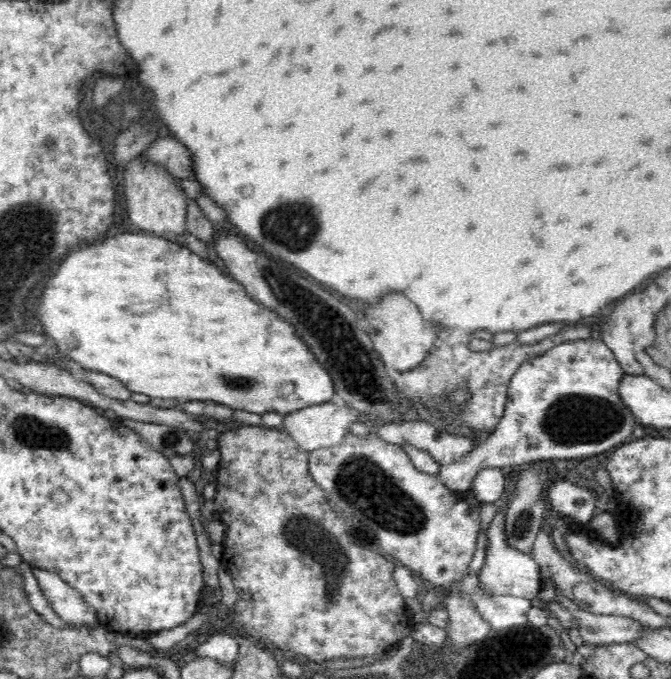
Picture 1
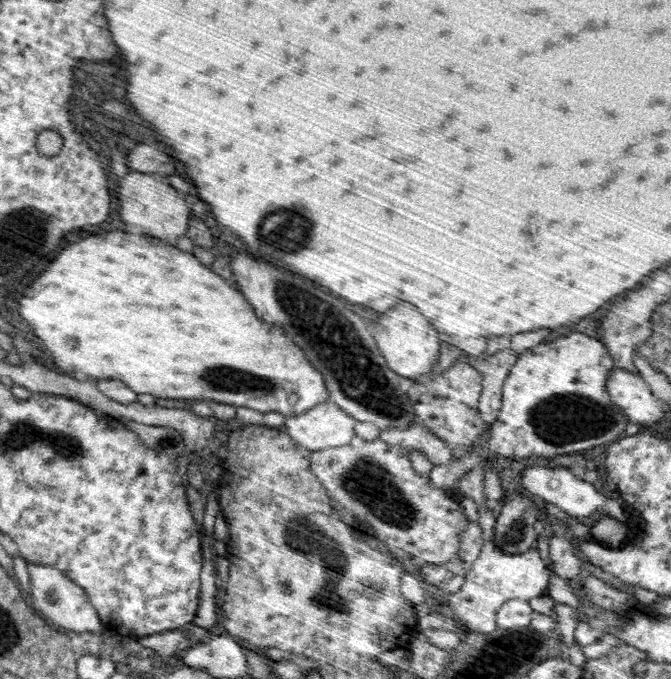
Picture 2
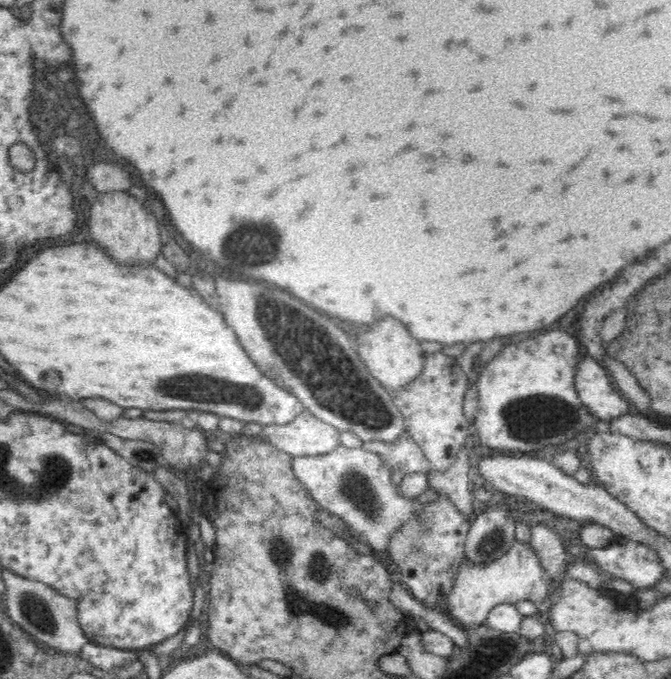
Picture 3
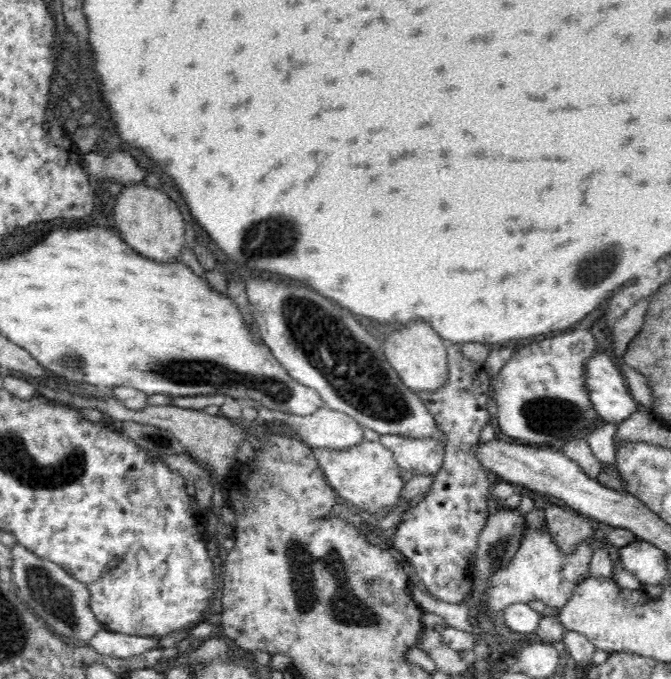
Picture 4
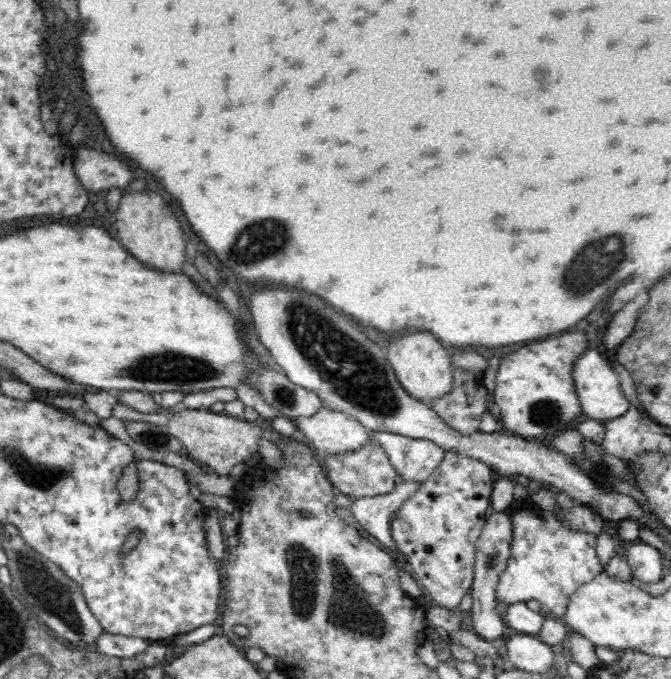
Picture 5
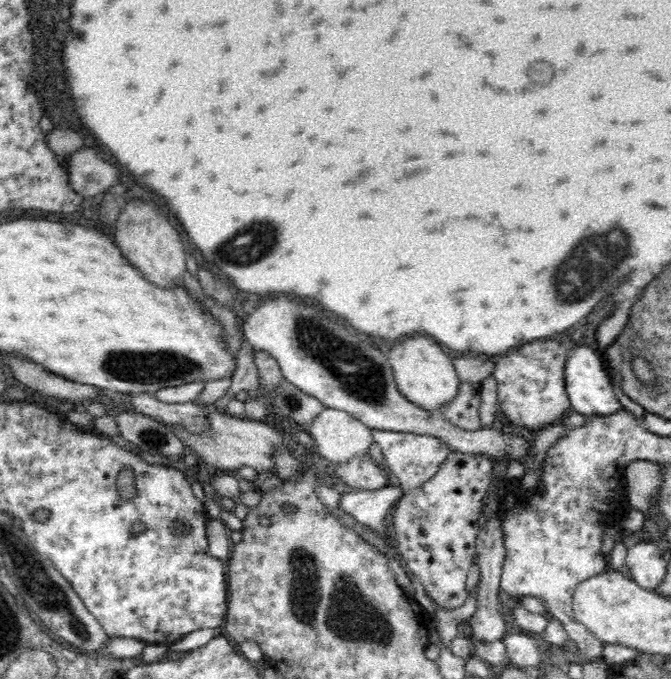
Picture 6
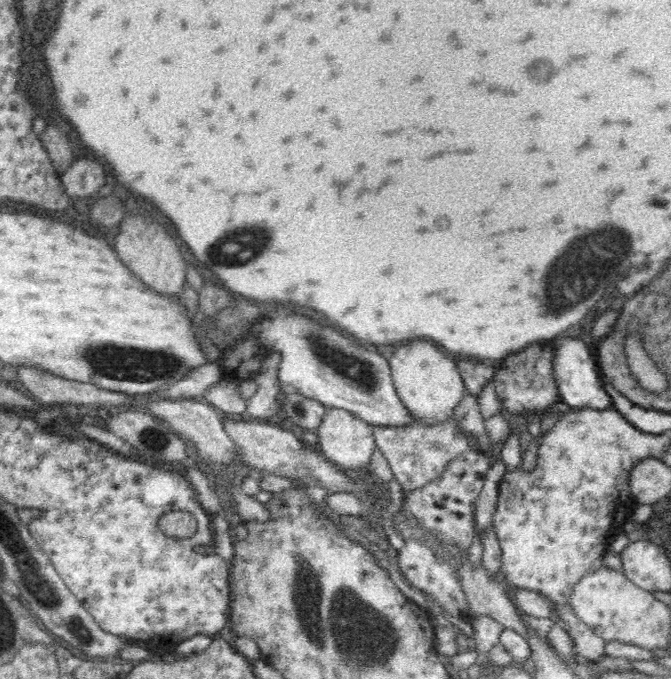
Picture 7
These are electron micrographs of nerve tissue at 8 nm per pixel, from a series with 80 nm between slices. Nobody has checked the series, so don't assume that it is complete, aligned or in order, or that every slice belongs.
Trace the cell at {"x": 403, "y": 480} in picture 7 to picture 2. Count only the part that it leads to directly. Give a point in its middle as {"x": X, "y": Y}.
{"x": 419, "y": 439}

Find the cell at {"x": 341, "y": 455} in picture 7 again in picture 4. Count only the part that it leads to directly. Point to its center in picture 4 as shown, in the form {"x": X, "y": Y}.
{"x": 327, "y": 428}

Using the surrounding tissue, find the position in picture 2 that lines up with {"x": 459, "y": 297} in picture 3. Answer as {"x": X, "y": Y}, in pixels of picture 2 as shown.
{"x": 483, "y": 294}

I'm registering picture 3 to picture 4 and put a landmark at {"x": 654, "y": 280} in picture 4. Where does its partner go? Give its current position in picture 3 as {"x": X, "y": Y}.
{"x": 630, "y": 278}

